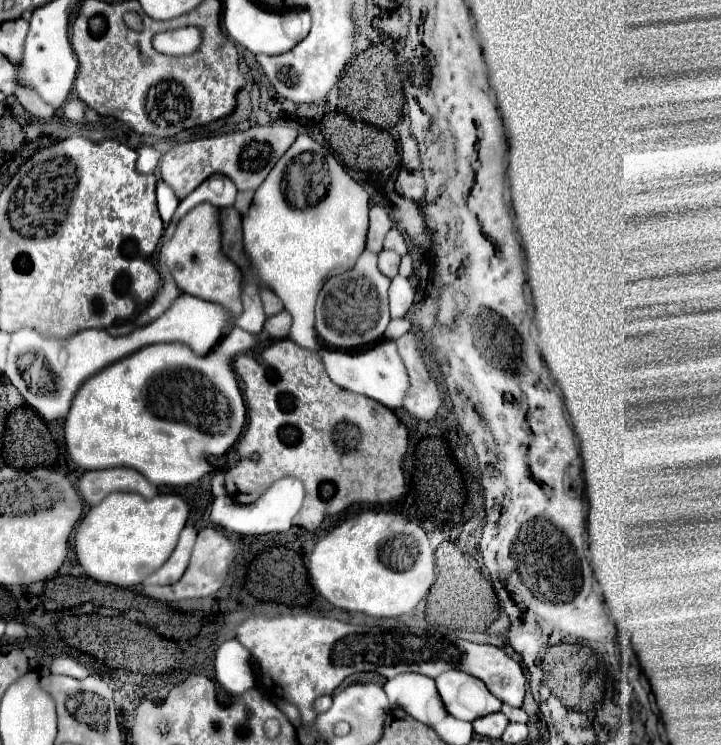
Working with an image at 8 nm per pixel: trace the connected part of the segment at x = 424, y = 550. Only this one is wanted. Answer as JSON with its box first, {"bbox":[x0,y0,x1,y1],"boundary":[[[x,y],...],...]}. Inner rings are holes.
{"bbox":[310,510,436,618],"boundary":[[[364,510],[318,540],[310,554],[312,586],[334,606],[376,618],[412,612],[436,580],[436,558],[426,532],[398,512]]]}

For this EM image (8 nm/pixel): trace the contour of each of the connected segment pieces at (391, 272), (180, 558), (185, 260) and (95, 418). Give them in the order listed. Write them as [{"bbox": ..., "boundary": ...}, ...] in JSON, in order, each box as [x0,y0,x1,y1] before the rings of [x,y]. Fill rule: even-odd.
[{"bbox":[378,250,400,278],"boundary":[[[382,250],[378,254],[378,268],[384,276],[388,278],[394,278],[398,274],[398,264],[400,264],[400,256],[396,252],[390,252],[390,250]]]},{"bbox":[146,526,196,584],"boundary":[[[186,526],[180,532],[180,540],[178,540],[178,546],[174,548],[172,556],[166,560],[166,564],[160,570],[156,570],[154,574],[150,574],[146,578],[146,584],[174,584],[188,566],[194,542],[196,542],[196,530],[194,530],[194,526]]]},{"bbox":[162,204,242,316],"boundary":[[[200,204],[198,208],[194,208],[194,212],[188,212],[178,222],[178,228],[176,228],[172,240],[168,240],[162,246],[162,254],[182,292],[198,296],[202,300],[222,304],[234,316],[242,312],[242,300],[240,300],[242,272],[234,262],[230,262],[222,254],[218,208],[210,208],[210,204]]]},{"bbox":[64,328,268,486],"boundary":[[[232,328],[208,356],[196,356],[178,342],[152,344],[90,376],[78,388],[64,422],[64,440],[70,458],[82,470],[128,466],[142,472],[156,486],[182,486],[200,480],[212,470],[208,456],[222,456],[238,440],[246,420],[246,406],[230,360],[252,350],[262,340],[268,340],[264,330],[260,334],[250,334],[242,328]]]}]

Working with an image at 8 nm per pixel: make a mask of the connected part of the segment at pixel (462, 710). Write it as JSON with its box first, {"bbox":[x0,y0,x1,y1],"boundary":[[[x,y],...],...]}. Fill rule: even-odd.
{"bbox":[436,670,502,720],"boundary":[[[446,670],[436,678],[438,694],[446,710],[458,720],[476,720],[490,712],[498,712],[502,702],[490,694],[482,680],[464,674],[462,670]]]}

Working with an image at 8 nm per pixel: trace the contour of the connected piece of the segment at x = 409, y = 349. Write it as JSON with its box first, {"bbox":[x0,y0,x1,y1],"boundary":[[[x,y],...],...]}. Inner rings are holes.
{"bbox":[396,334,442,420],"boundary":[[[404,334],[396,340],[396,346],[410,376],[410,388],[404,396],[404,408],[420,420],[432,420],[442,404],[442,398],[436,388],[436,382],[430,378],[422,362],[414,334]]]}

